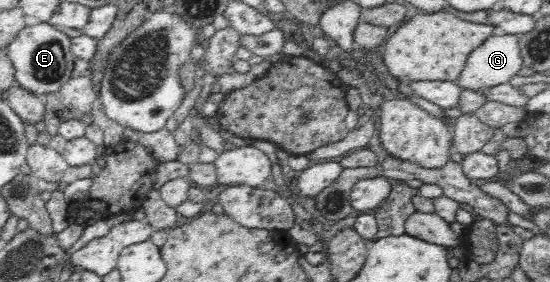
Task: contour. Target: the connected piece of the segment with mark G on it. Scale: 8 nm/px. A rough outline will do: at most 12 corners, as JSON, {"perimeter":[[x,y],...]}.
{"perimeter":[[491,36],[473,50],[456,82],[483,92],[523,66],[519,36]]}

